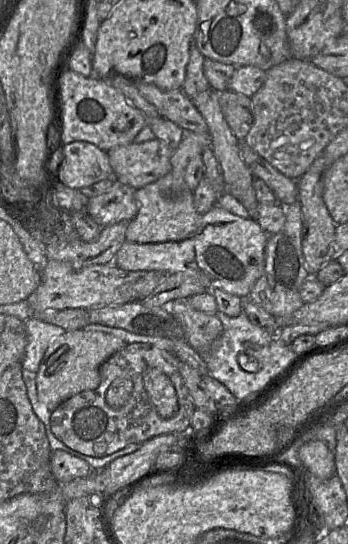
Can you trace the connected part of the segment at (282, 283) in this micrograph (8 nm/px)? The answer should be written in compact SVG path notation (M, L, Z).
M299 201L291 204L281 204L285 215L283 229L270 234L265 247L264 274L255 282L249 299L261 306L274 317L283 317L292 314L303 304L299 290L305 281L307 271L301 245L301 208Z

